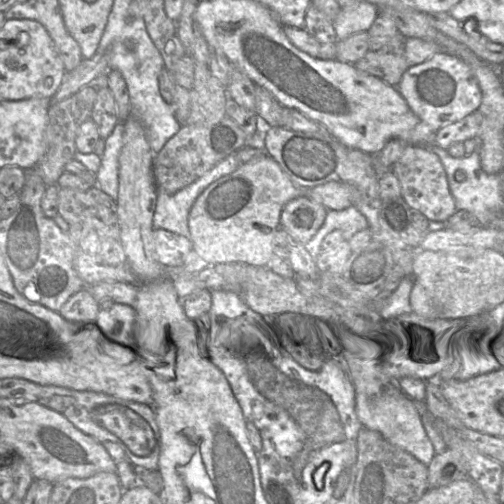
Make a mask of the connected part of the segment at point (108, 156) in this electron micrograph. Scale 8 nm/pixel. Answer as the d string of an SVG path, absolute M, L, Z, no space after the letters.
M119 122L104 140L105 148L101 156L101 165L95 173L96 186L113 200L117 200L119 194L119 155L123 145L123 133L123 123Z

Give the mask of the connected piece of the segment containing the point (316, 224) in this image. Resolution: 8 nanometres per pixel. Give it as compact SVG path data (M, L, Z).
M307 195L295 198L283 207L279 227L298 245L305 245L322 225L327 209Z

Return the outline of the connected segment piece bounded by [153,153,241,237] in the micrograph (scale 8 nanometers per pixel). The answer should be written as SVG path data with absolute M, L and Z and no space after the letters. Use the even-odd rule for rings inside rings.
M233 153L175 194L158 192L153 216L154 229L189 237L188 217L196 199L210 184L233 173L240 166L241 162L236 153Z

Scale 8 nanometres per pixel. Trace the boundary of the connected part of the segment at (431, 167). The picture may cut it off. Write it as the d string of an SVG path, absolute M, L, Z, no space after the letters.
M408 144L391 170L399 180L401 197L411 209L429 221L445 223L445 227L465 234L475 233L483 227L475 215L456 209L445 169L439 156L430 147Z

